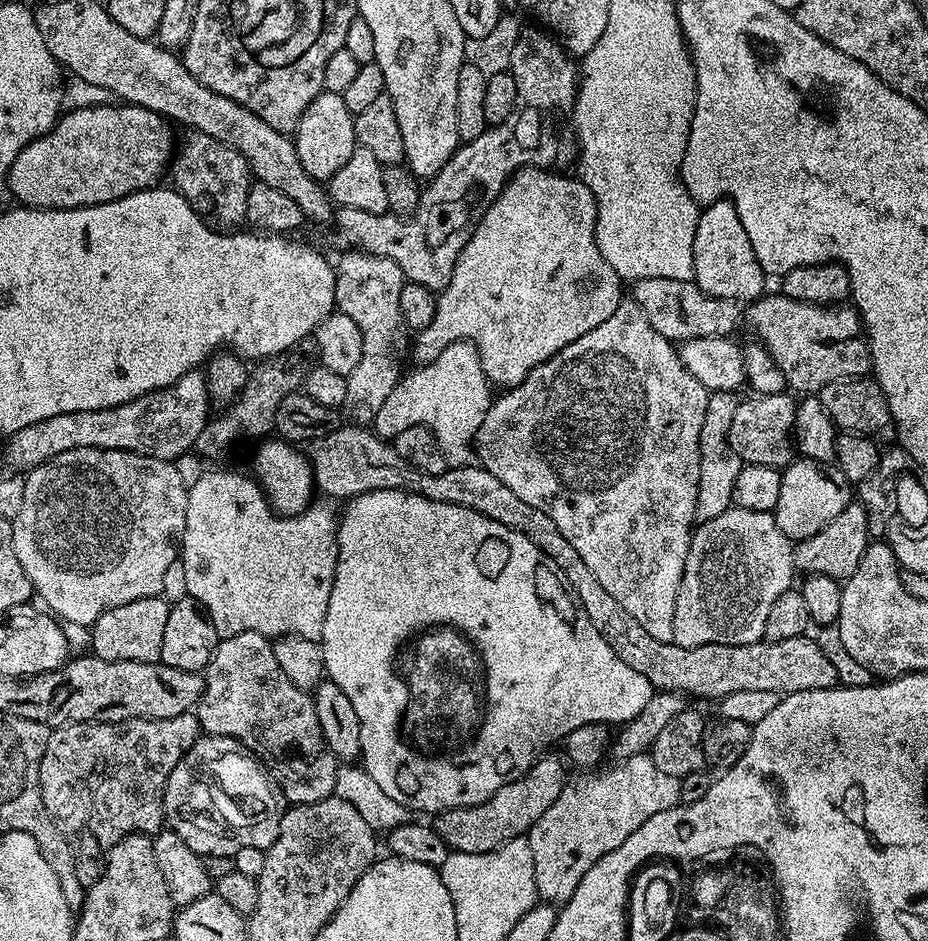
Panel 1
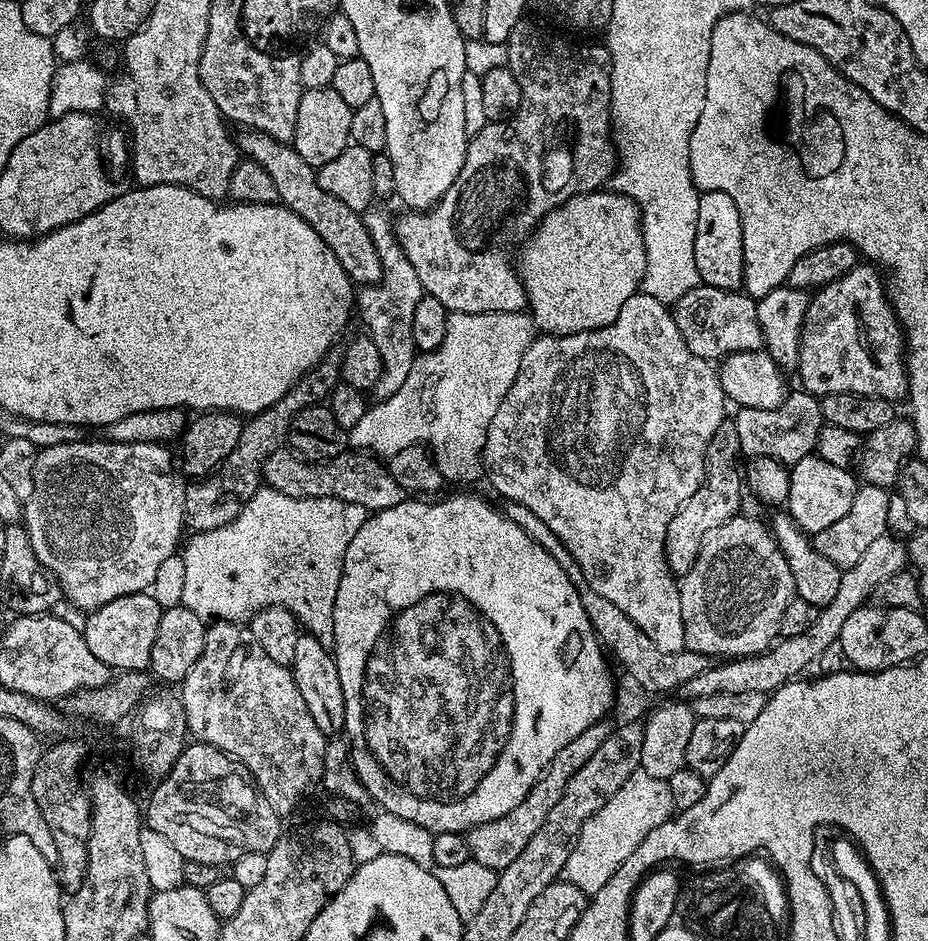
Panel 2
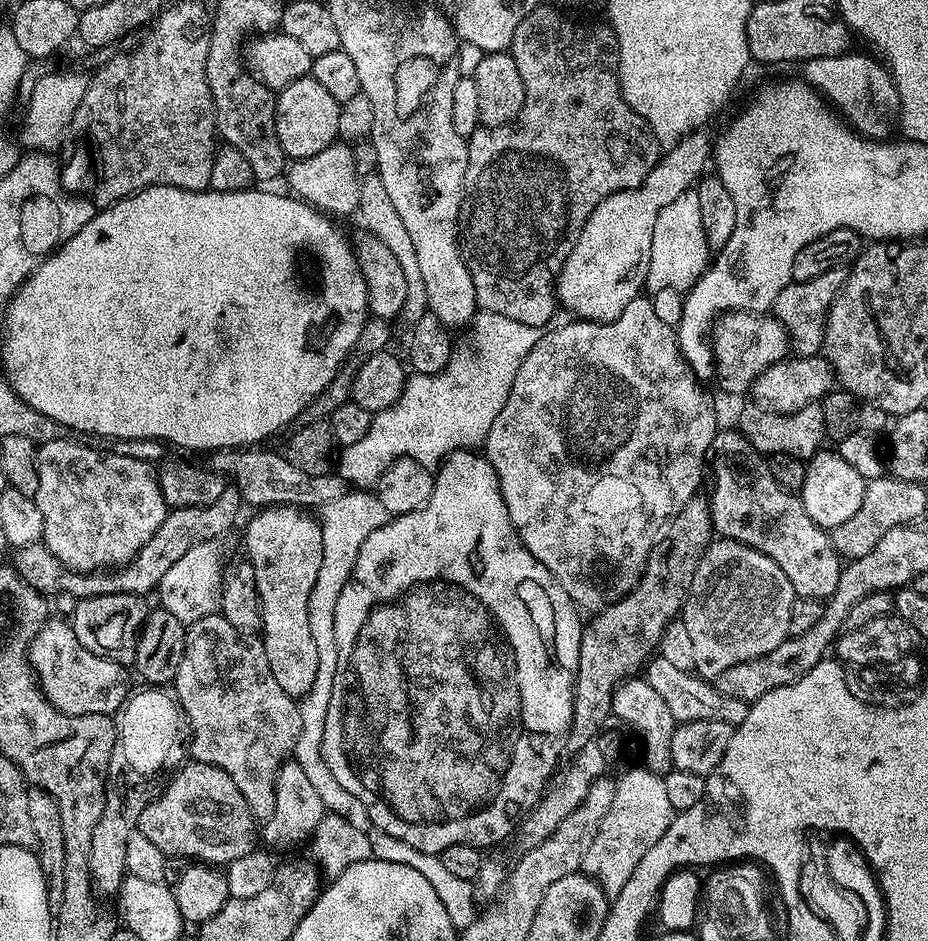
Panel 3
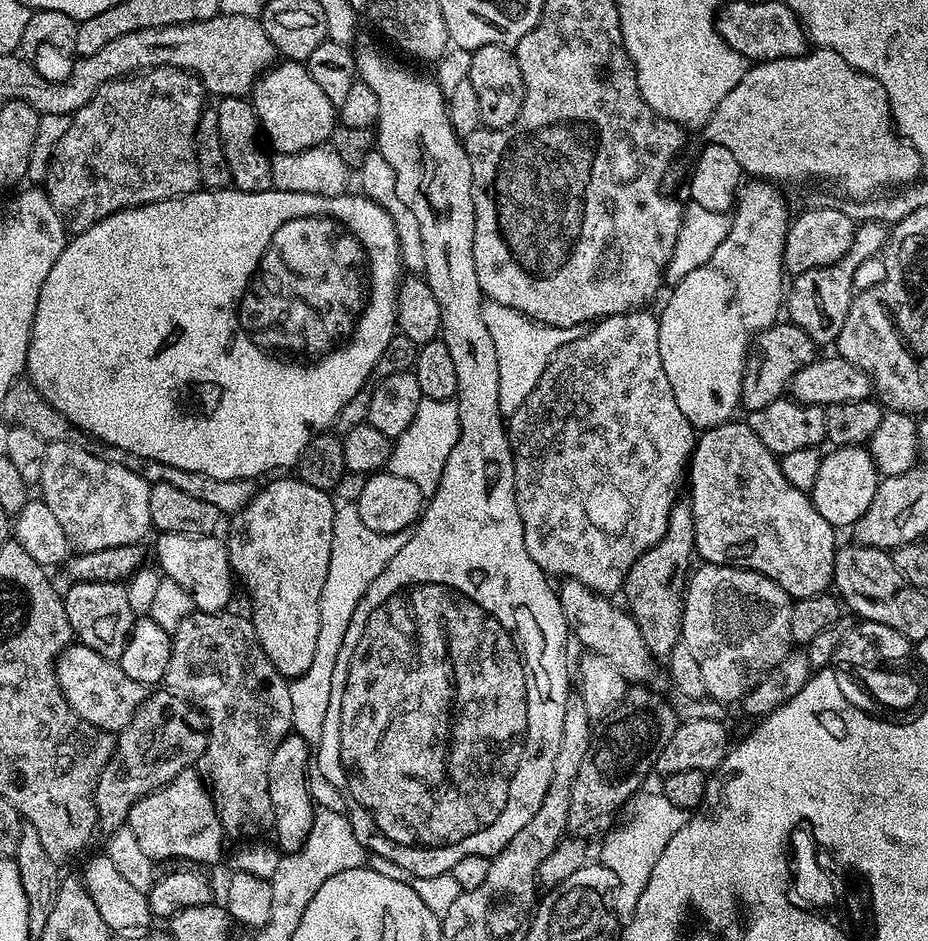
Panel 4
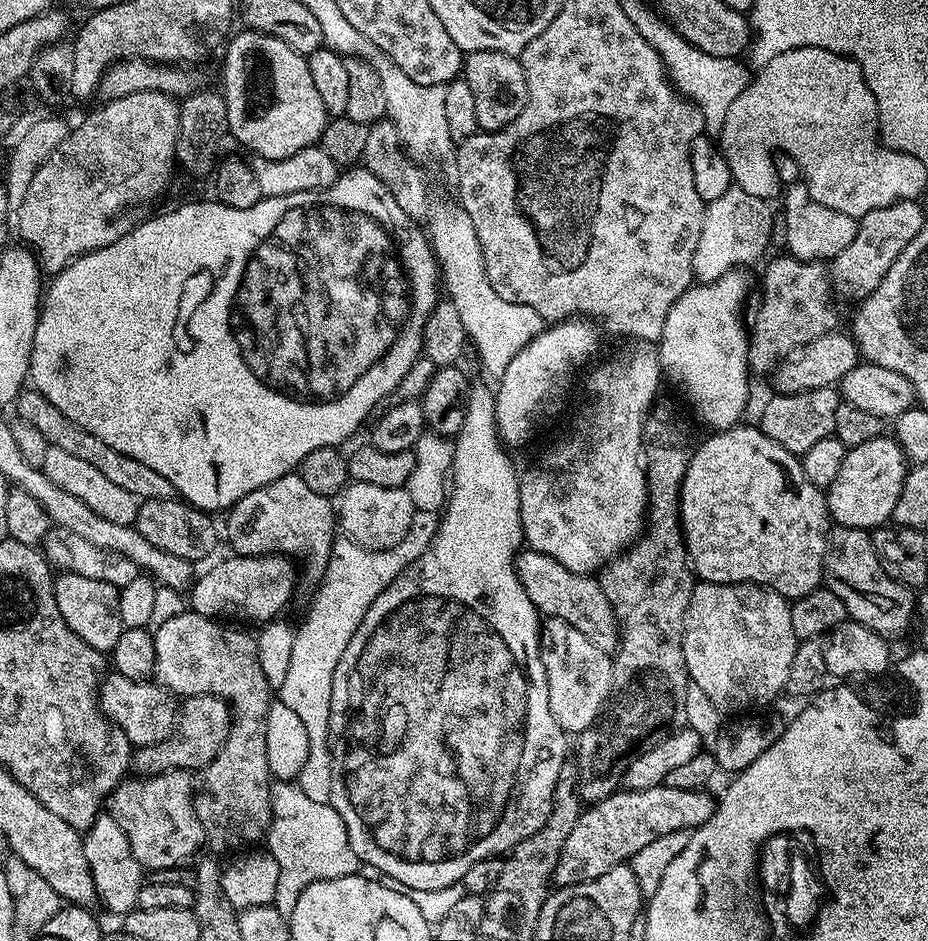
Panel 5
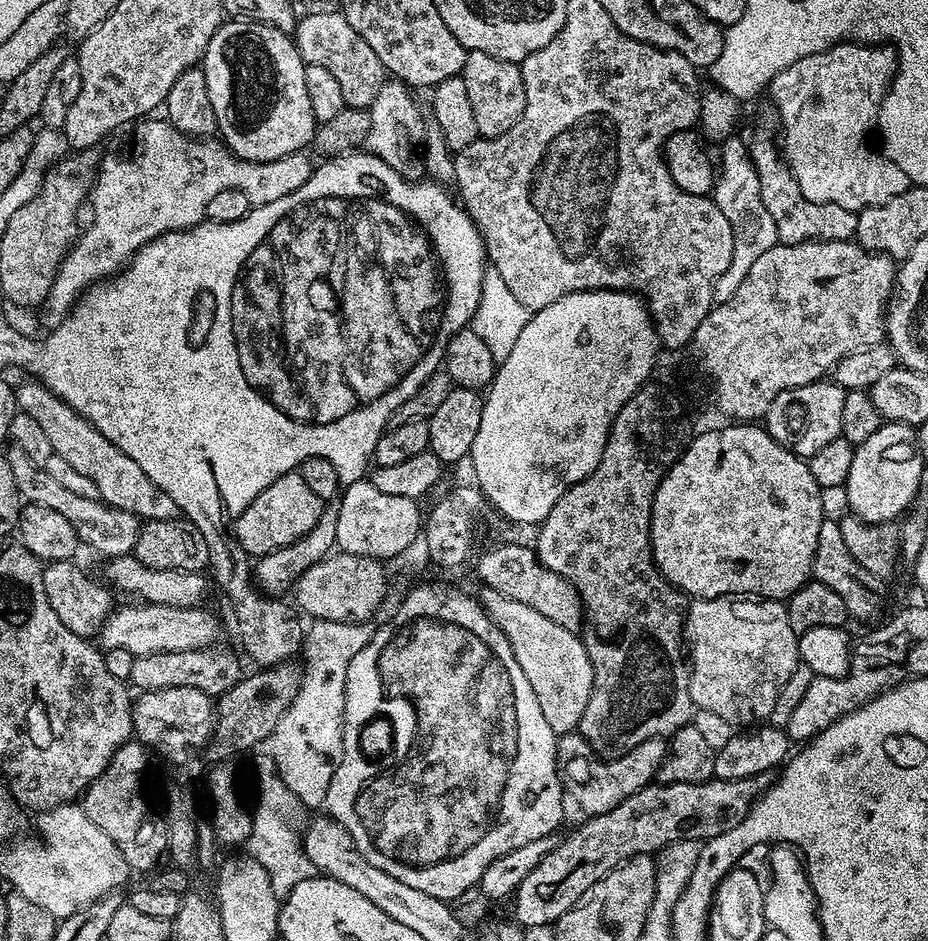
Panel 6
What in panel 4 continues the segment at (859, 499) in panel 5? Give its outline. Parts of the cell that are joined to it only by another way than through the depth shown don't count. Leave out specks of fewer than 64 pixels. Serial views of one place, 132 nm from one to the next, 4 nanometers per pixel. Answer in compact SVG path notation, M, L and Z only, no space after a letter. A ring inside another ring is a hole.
M833 447L828 451L832 452L825 451L822 455L822 466L818 466L818 478L814 481L814 490L810 494L812 505L833 528L848 530L858 522L858 518L862 518L862 514L866 514L870 502L874 502L874 494L882 477L877 472L867 447Z

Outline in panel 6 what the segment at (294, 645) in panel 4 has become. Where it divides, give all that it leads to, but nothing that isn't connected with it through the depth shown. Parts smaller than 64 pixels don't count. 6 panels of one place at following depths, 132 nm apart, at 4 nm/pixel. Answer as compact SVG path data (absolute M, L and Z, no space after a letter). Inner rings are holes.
M299 471L288 472L282 478L270 482L270 486L266 486L266 490L262 490L258 498L254 498L250 506L246 506L246 510L242 510L242 514L236 519L236 540L242 550L248 552L249 557L265 556L310 533L322 514L323 506L324 501L318 498L318 494L314 494L314 490L310 490L310 486L302 482Z

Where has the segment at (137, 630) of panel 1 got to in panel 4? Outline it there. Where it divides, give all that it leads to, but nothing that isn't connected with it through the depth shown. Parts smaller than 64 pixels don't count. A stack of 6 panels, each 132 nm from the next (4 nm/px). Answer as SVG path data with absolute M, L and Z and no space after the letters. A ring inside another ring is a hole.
M81 580L73 583L71 587L69 592L63 593L63 598L66 618L70 622L75 639L90 646L90 650L102 654L106 659L119 661L134 623L134 613L130 608L125 585L120 582L111 584Z

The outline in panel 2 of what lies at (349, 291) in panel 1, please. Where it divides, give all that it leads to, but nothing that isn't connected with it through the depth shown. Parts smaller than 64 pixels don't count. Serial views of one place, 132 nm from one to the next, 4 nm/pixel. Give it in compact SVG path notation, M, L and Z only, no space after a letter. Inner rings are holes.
M369 210L363 213L364 225L370 234L370 242L378 250L378 258L384 267L384 273L380 283L375 286L364 286L359 289L360 308L358 304L358 316L364 319L367 335L372 337L374 346L378 346L378 354L382 354L382 366L384 373L382 378L373 386L371 395L377 401L390 398L394 390L402 387L406 377L410 375L410 366L416 359L416 343L414 342L414 309L418 302L426 295L422 282L418 282L418 274L414 274L414 266L410 266L410 258L402 250L402 246L396 240L393 221L387 220L377 210Z

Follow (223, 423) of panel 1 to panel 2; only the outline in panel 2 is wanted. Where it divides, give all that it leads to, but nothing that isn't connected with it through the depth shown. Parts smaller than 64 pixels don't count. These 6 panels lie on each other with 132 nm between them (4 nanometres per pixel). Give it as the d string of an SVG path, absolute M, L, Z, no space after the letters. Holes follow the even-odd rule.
M332 347L324 359L311 368L285 396L278 398L274 406L262 410L251 417L238 438L238 446L224 459L220 467L210 478L200 478L189 483L184 490L184 523L193 533L214 530L226 526L242 510L242 506L262 487L262 465L274 450L285 447L292 419L304 408L315 404L324 404L331 397L333 388L340 380L340 361L342 352L339 347Z

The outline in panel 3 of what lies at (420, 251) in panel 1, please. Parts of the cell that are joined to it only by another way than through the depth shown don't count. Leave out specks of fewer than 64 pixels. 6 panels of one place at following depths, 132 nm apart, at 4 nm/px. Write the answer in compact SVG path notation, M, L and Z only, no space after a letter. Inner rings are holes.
M541 3L530 14L526 14L522 22L518 22L518 30L514 30L510 51L514 62L518 62L518 74L522 74L522 82L526 86L526 102L514 124L507 124L501 128L481 126L467 140L468 165L464 179L464 206L458 229L460 251L464 253L464 261L474 282L477 305L485 312L502 314L506 318L514 318L514 322L523 322L525 326L534 326L538 329L553 323L552 315L558 312L556 279L564 269L566 258L570 258L574 250L574 242L578 242L598 202L602 202L615 192L639 188L650 174L650 170L654 170L656 161L662 155L662 145L653 134L652 127L628 105L620 89L620 51L616 45L616 35L611 23L587 24L584 20L571 20L568 16L571 15L559 7L551 8L550 5Z

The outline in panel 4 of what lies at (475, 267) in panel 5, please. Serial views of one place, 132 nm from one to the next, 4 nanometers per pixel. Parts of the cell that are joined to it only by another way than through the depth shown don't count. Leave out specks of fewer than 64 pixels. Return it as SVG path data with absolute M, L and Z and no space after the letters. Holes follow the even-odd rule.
M485 303L482 318L486 321L486 330L490 330L490 338L494 338L494 351L498 354L498 402L500 411L505 417L514 414L522 402L526 402L526 394L538 386L538 378L542 378L542 370L550 362L550 358L566 342L574 342L578 332L575 328L555 328L549 324L539 324L518 310L501 304Z

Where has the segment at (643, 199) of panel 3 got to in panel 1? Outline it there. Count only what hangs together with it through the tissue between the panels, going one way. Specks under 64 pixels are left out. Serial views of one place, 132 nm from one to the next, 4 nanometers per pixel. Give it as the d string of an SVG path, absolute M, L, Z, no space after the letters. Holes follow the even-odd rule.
M529 166L520 169L508 181L508 185L500 192L500 197L492 203L490 210L486 210L479 226L476 227L472 237L466 242L462 254L457 258L448 285L439 293L434 322L430 322L430 326L426 326L421 332L415 333L416 345L413 346L412 352L416 355L415 363L417 365L426 364L429 360L438 358L438 354L442 354L442 350L446 350L446 346L450 346L456 340L466 340L480 352L482 370L486 374L489 384L497 389L507 390L513 388L515 384L521 384L530 374L530 370L534 370L539 364L546 362L554 354L558 354L567 344L582 338L582 334L590 334L590 330L594 330L594 326L602 326L602 322L606 322L606 318L610 318L610 314L614 314L614 310L618 310L622 299L622 293L620 293L622 281L610 266L610 262L606 262L606 258L602 258L602 250L598 250L594 194L590 194L590 190L584 185L583 180L575 175L572 175L573 177L559 176L558 173L552 171L556 170L549 170L544 166Z

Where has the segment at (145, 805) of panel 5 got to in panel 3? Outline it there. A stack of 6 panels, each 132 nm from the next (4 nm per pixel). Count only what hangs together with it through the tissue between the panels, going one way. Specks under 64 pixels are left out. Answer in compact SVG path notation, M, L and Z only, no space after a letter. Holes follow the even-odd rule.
M195 762L185 763L168 781L168 787L148 803L146 810L142 810L138 830L169 857L192 856L188 858L212 866L227 866L232 860L250 854L258 844L258 821L252 815L250 806L246 806L246 798L242 798L238 786L231 781L230 774L218 766Z

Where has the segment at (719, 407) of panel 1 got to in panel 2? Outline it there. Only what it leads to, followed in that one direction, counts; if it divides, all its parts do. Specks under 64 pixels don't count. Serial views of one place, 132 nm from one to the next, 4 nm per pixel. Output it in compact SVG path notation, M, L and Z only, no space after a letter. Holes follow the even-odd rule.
M726 418L722 426L714 430L714 438L710 438L710 446L706 446L704 481L698 486L698 490L694 490L694 494L684 503L684 507L678 510L678 514L670 518L670 526L666 530L666 550L664 551L666 562L669 570L677 577L683 578L690 570L690 566L694 566L708 535L718 530L718 526L730 522L741 511L740 499L746 496L741 460L736 421Z

